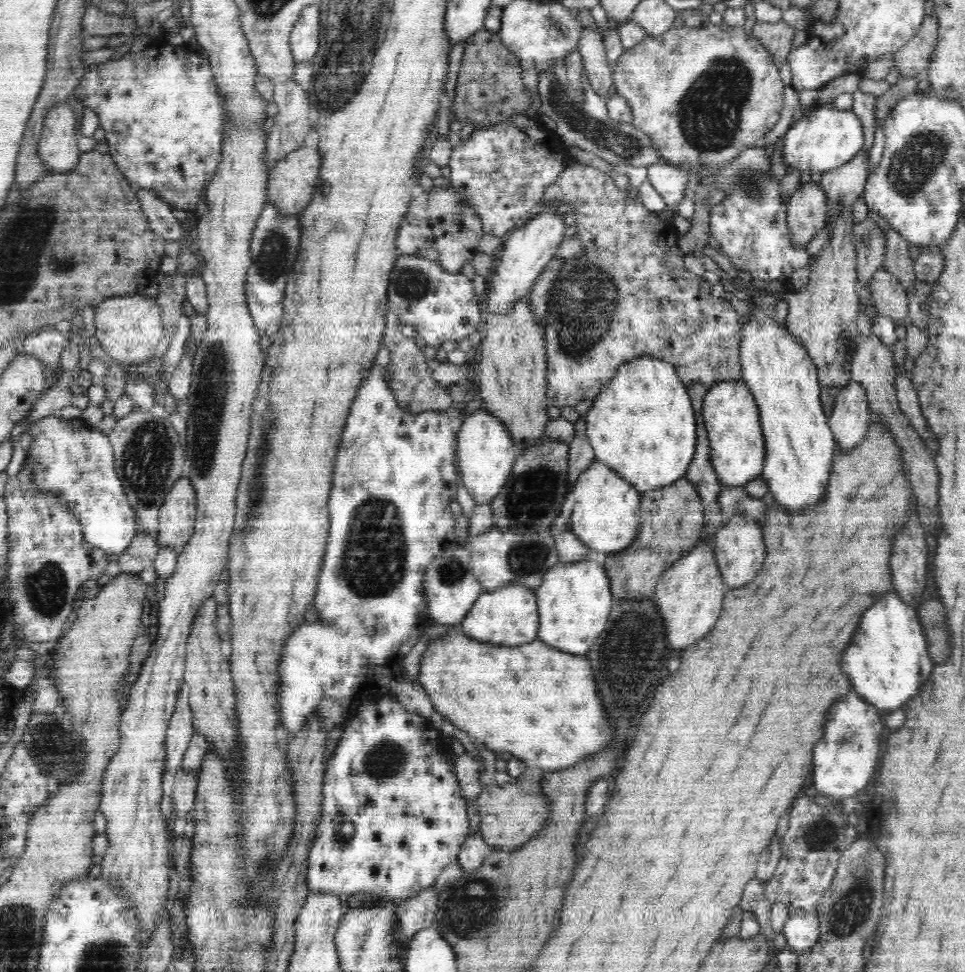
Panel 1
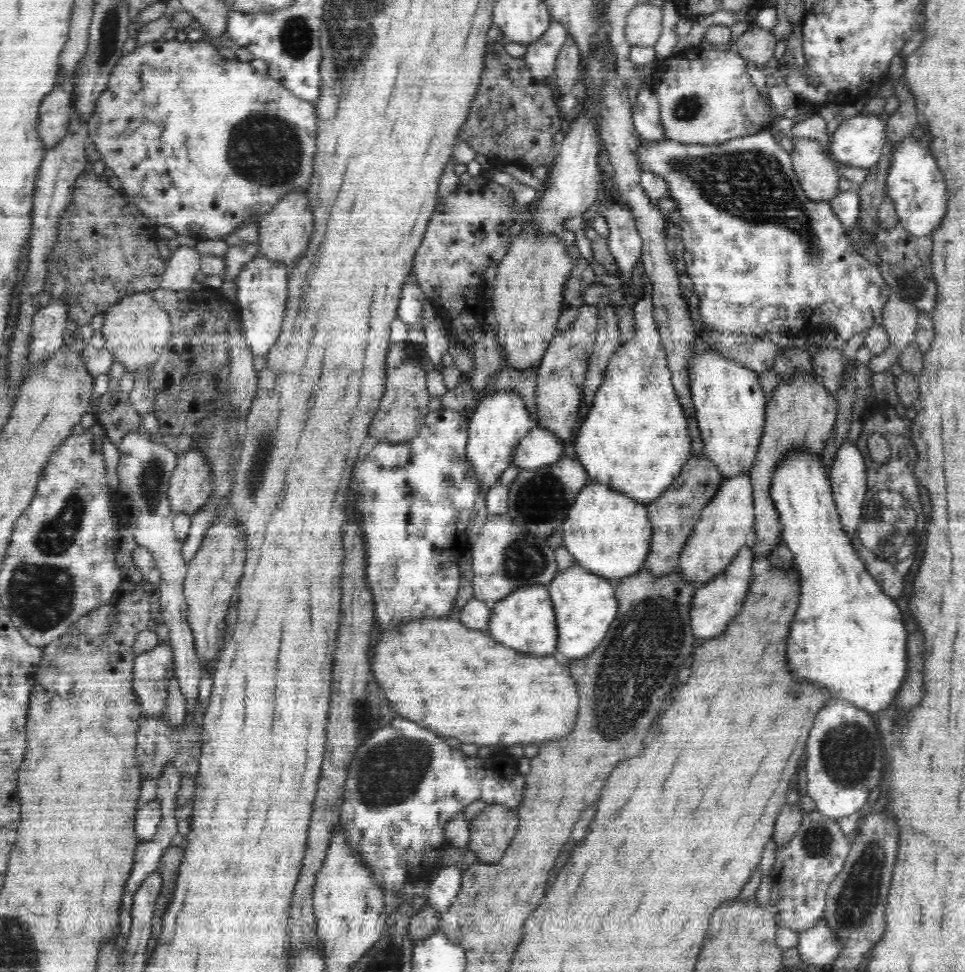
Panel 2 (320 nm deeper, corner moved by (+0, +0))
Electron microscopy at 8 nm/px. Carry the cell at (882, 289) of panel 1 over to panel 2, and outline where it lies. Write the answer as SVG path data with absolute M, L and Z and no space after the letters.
M889 299L884 304L882 326L886 329L890 347L886 352L869 358L874 373L882 372L892 366L912 343L915 343L915 332L918 326L918 314L912 304L904 300Z

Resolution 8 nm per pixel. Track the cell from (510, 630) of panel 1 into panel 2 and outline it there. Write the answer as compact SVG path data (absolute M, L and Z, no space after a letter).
M547 585L524 586L499 599L492 605L487 632L500 644L522 654L556 654L558 629L555 628L554 605Z

